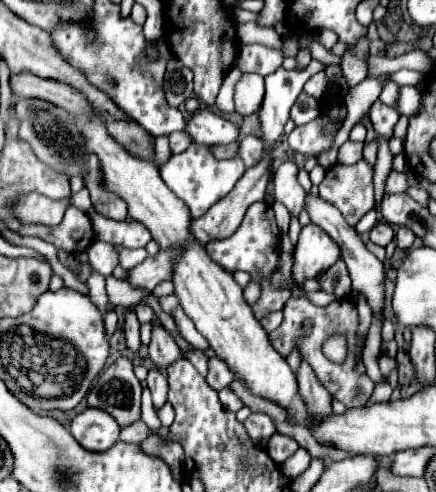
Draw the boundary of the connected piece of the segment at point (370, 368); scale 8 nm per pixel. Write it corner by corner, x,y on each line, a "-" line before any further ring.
373,314
372,322
369,328
369,335
365,341
365,349
363,349
363,363
367,367
367,375
377,383
383,375
377,367
377,355
379,355
379,347
381,347
381,315

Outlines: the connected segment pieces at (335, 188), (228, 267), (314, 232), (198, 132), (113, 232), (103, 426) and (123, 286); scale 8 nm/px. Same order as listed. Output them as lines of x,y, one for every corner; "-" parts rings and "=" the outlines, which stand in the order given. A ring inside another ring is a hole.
361,159
353,165
333,165
323,183
319,185
319,195
335,205
345,221
355,227
357,221
373,209
373,167
=
263,201
261,203
253,203
245,217
243,223
239,225
239,229
223,239
223,241
211,241
211,245
207,245
207,255
211,255
211,259
215,263
219,263
225,271
247,271
251,275
251,279
261,287
261,297
257,301
257,311
253,311
253,315
257,319
283,309
285,301
291,297
291,291
287,291
285,287
277,287
271,283
273,273
279,269
281,265
281,251
279,251
279,227
275,223
275,215
273,209
267,207
=
309,223
301,229
299,241
293,251
293,283
301,287
307,279
317,279
339,259
339,245
319,229
319,225
=
197,111
187,121
187,131
199,145
229,145
239,139
239,127
211,111
=
91,207
88,210
88,216
91,217
91,225
95,229
95,238
111,245
121,245
127,249
135,247
145,247
149,243
149,229
145,225
139,225
139,221
109,221
=
87,407
71,421
71,435
85,449
109,449
119,439
119,431
121,427
117,425
117,421
107,411
97,407
=
113,275
106,277
106,292
109,301
117,306
131,307
152,292
131,286
128,282
116,279

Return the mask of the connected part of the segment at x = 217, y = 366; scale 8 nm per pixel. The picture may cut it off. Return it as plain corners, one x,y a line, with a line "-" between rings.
217,357
209,359
209,375
207,375
207,383
215,389
221,391
223,387
227,387
233,381
231,373
227,373
227,365
223,365
223,361
219,361

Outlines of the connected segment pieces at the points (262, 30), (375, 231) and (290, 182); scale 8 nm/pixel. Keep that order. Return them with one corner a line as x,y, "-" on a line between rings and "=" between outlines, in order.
237,23
237,37
241,43
261,43
273,49
281,49
283,45
283,39
271,27
259,23
=
377,223
373,229
371,229
371,233
369,233
369,237
371,237
371,241
373,243
377,243
377,245
381,245
381,247
385,247
389,241
393,241
393,229
387,225
387,223
=
285,161
275,171
275,201
281,201
291,213
299,215
305,205
305,191
297,181
299,167
293,161

